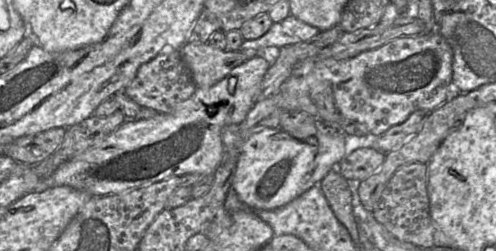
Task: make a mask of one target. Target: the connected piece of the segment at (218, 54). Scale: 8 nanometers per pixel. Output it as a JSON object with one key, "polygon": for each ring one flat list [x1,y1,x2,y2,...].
{"polygon":[[186,42,180,54,197,87,210,87,222,80,234,67,256,55,255,49,227,51,207,42]]}

